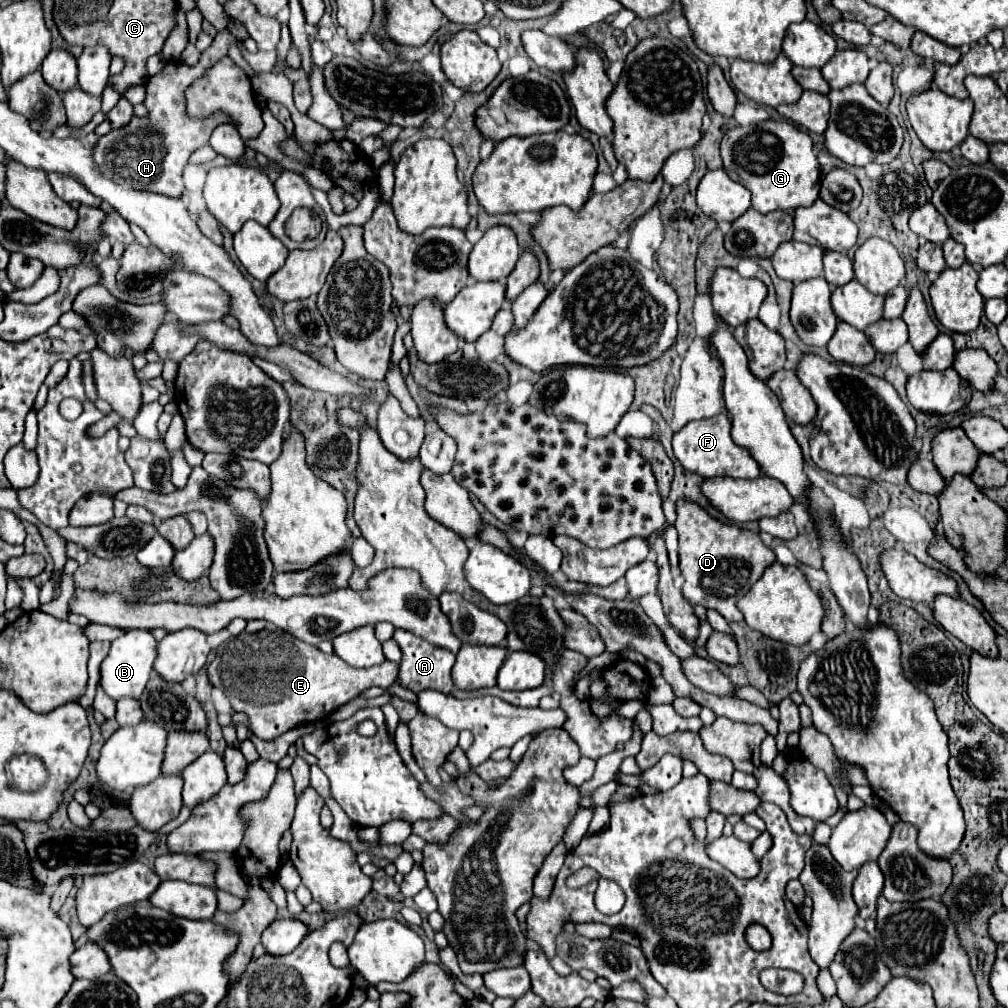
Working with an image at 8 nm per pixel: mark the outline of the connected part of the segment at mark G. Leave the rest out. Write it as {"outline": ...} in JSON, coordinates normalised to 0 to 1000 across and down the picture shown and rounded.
{"outline":[[[757,120],[753,124],[729,126],[723,128],[715,140],[715,158],[721,174],[727,180],[739,184],[747,193],[747,207],[755,211],[765,209],[787,209],[791,205],[805,205],[813,195],[813,182],[814,182],[814,168],[811,156],[807,152],[805,136],[793,130],[789,124],[779,120]]]}

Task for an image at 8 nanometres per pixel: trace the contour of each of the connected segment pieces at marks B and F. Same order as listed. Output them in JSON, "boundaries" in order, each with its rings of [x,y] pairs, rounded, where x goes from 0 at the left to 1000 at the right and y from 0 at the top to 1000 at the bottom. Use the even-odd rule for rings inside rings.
{"boundaries":[[[[126,626],[122,632],[110,638],[108,650],[100,658],[100,682],[112,693],[118,695],[120,691],[134,691],[138,693],[144,686],[144,680],[152,666],[152,656],[156,650],[156,636],[148,626]]],[[[713,410],[705,416],[691,416],[682,420],[682,424],[674,426],[668,432],[668,447],[672,457],[686,469],[691,469],[699,475],[707,473],[737,473],[737,475],[749,475],[755,471],[753,459],[745,455],[743,447],[737,447],[737,443],[729,441],[725,436],[725,418],[721,410]]]]}

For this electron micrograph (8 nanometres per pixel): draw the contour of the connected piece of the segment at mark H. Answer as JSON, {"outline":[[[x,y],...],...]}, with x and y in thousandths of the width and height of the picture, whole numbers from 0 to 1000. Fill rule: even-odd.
{"outline":[[[221,29],[219,33],[213,35],[209,47],[199,53],[197,63],[188,66],[180,61],[166,61],[164,66],[148,76],[144,80],[144,100],[142,104],[146,106],[146,116],[134,116],[130,122],[110,128],[106,134],[98,136],[98,140],[92,146],[92,156],[94,164],[98,170],[106,174],[106,178],[130,186],[130,189],[152,189],[160,191],[166,195],[180,195],[182,191],[182,168],[189,156],[189,152],[201,144],[207,142],[209,130],[219,122],[225,120],[223,112],[213,112],[205,118],[188,118],[184,116],[184,98],[182,90],[195,78],[199,76],[209,64],[213,64],[219,57],[225,55],[225,47],[233,43],[233,37],[227,33],[227,29]]]}

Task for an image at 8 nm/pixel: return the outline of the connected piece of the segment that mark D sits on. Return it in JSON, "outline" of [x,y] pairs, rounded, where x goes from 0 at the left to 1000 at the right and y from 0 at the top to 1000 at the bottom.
{"outline":[[[680,495],[672,497],[670,525],[674,529],[674,563],[680,574],[678,592],[699,604],[711,604],[721,616],[735,616],[737,608],[731,604],[731,596],[769,557],[769,549],[757,541],[751,529],[715,519],[697,503]]]}

